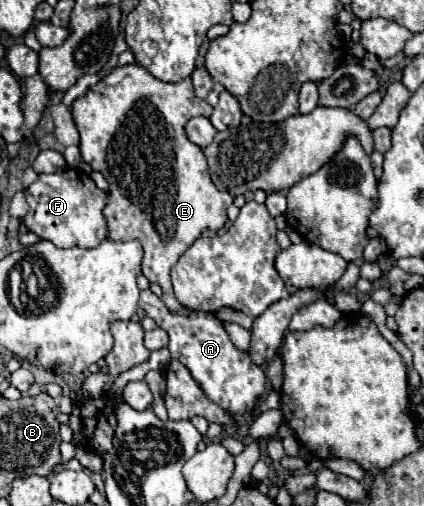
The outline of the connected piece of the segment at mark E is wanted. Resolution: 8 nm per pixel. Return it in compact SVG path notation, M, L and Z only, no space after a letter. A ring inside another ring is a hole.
M139 64L117 66L111 74L91 86L85 96L73 102L73 120L81 134L81 158L93 170L101 172L109 182L109 204L105 208L109 238L117 242L139 240L143 244L143 274L149 282L157 282L163 288L163 302L167 302L171 310L183 310L183 314L187 314L187 308L173 296L169 270L205 228L223 228L223 224L227 222L227 208L233 204L233 196L229 192L219 192L215 188L203 150L185 134L185 124L189 122L189 118L209 116L211 112L213 108L207 104L207 100L195 96L189 76L181 82L163 82Z

